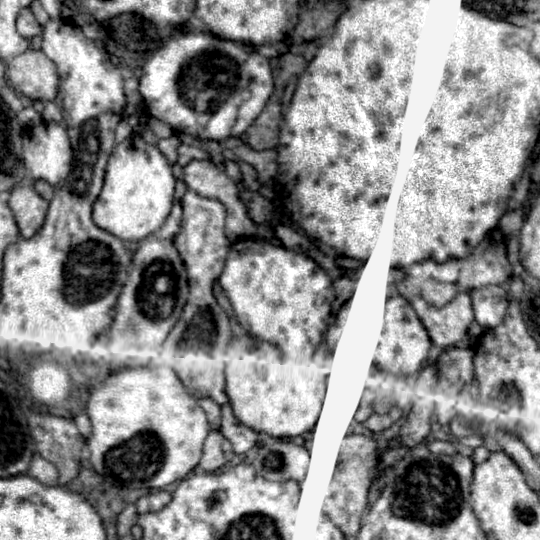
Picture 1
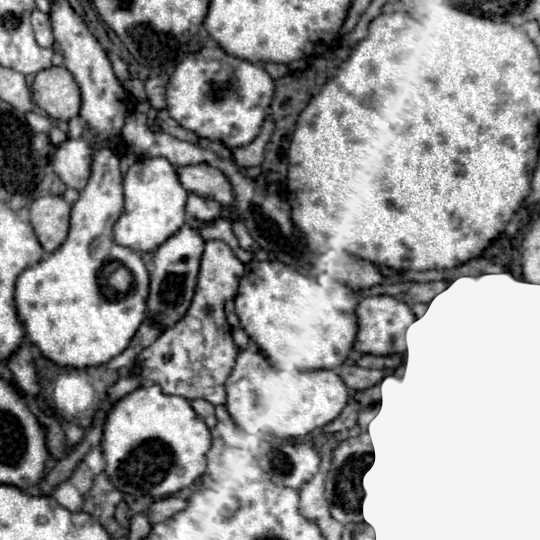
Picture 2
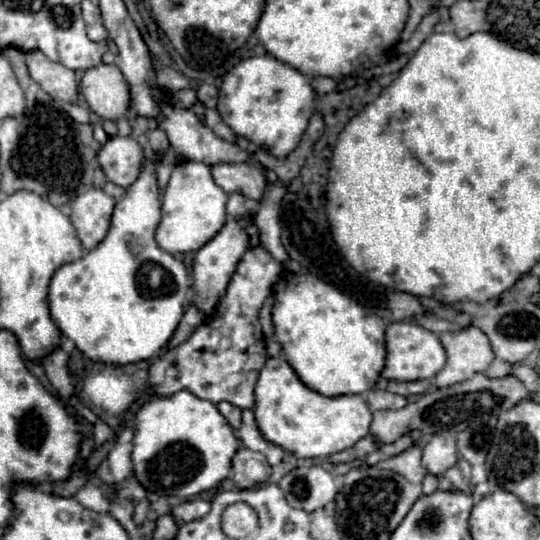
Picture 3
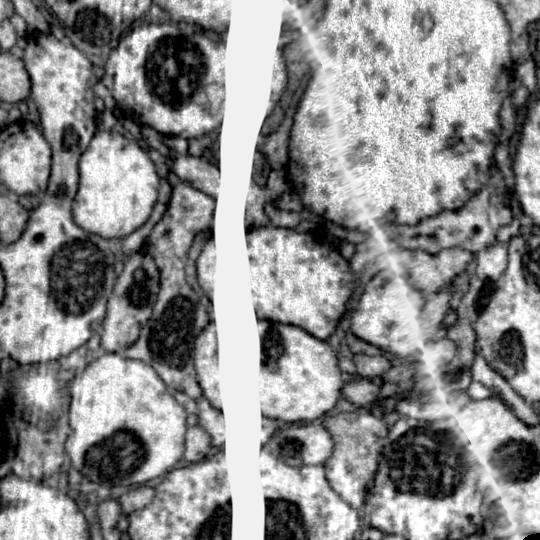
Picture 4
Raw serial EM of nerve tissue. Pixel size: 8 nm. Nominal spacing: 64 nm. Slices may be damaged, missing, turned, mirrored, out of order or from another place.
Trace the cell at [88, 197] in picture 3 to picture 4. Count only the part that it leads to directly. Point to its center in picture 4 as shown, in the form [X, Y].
[9, 217]

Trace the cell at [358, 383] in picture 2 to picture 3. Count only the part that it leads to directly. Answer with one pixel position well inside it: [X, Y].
[378, 399]

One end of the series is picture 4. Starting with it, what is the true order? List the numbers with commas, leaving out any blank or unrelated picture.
4, 1, 2, 3

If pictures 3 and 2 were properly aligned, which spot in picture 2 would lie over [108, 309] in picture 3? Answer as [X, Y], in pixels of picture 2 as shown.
[75, 313]

